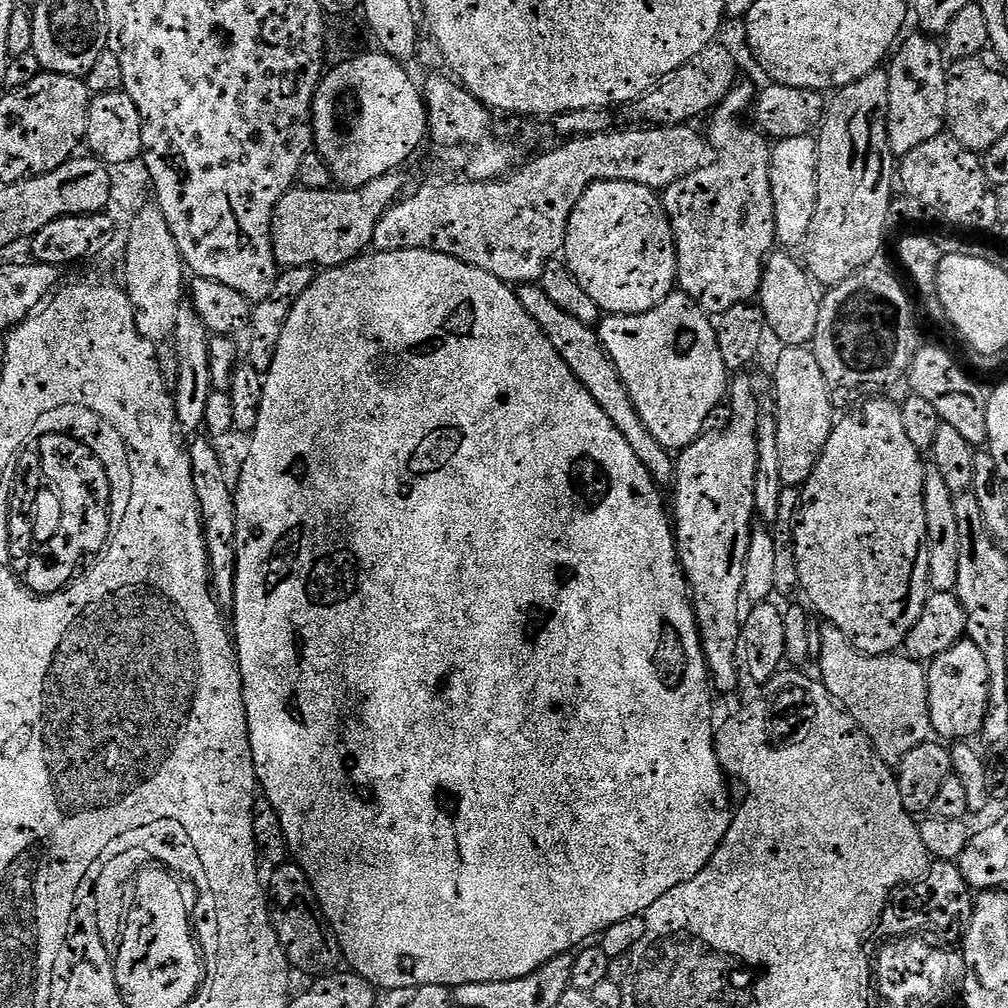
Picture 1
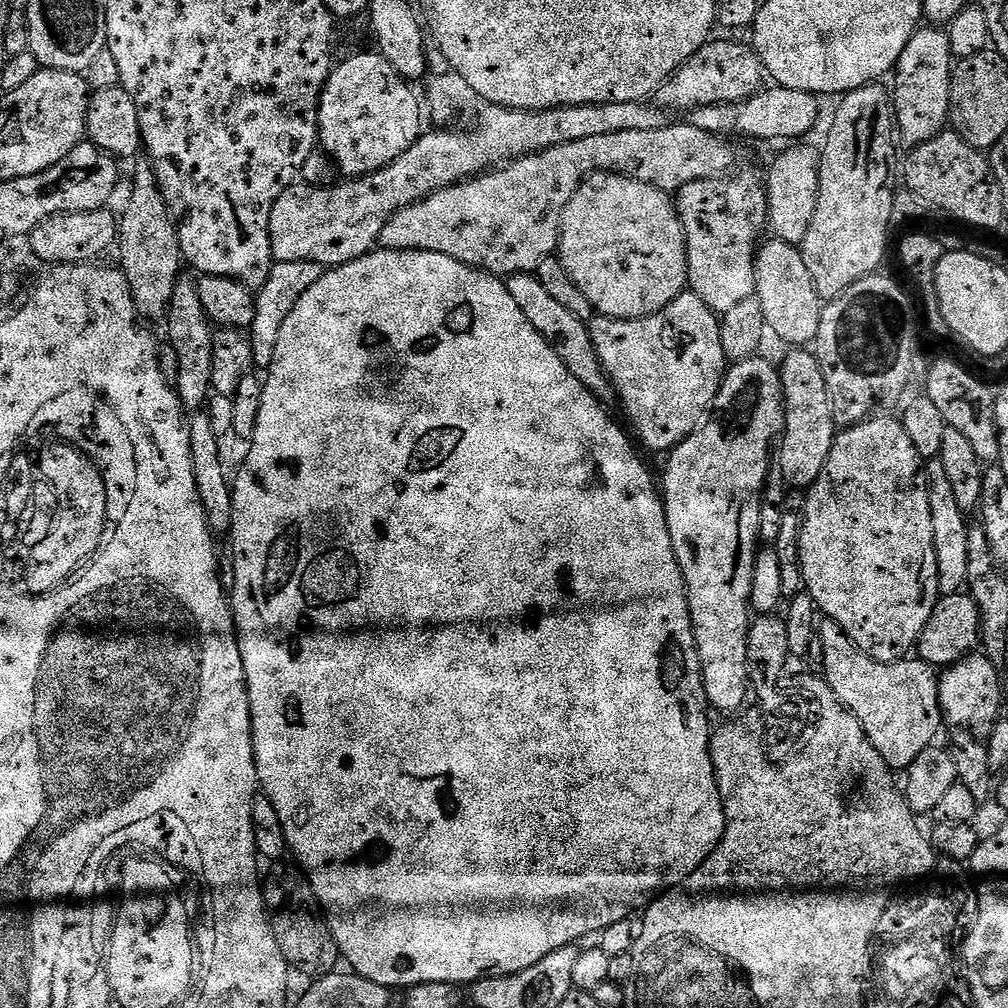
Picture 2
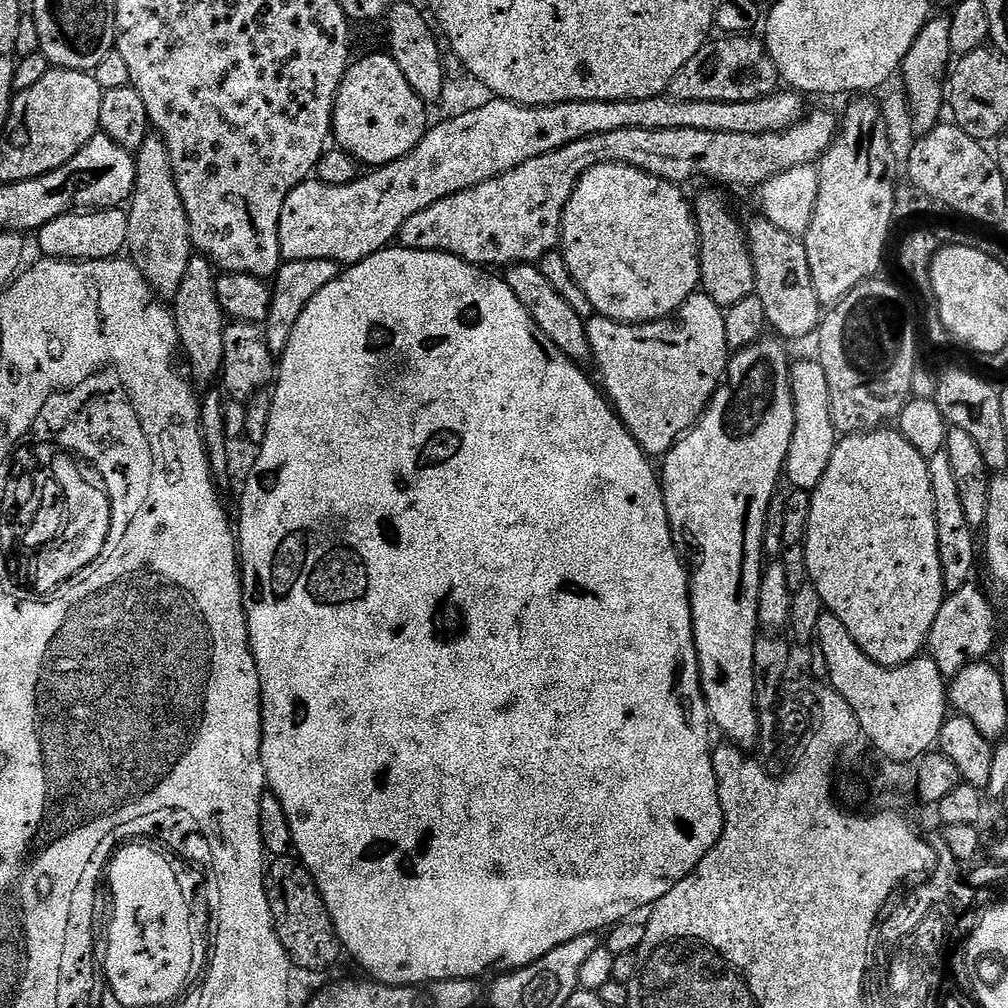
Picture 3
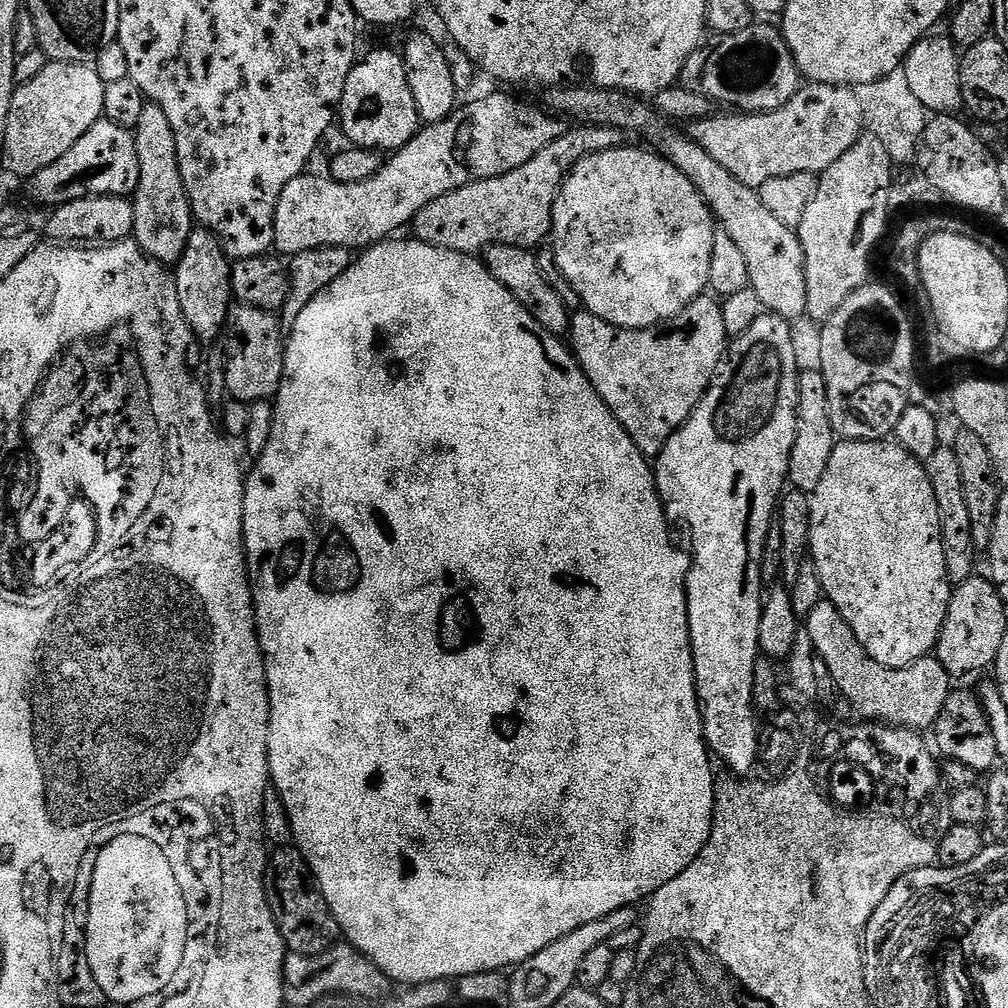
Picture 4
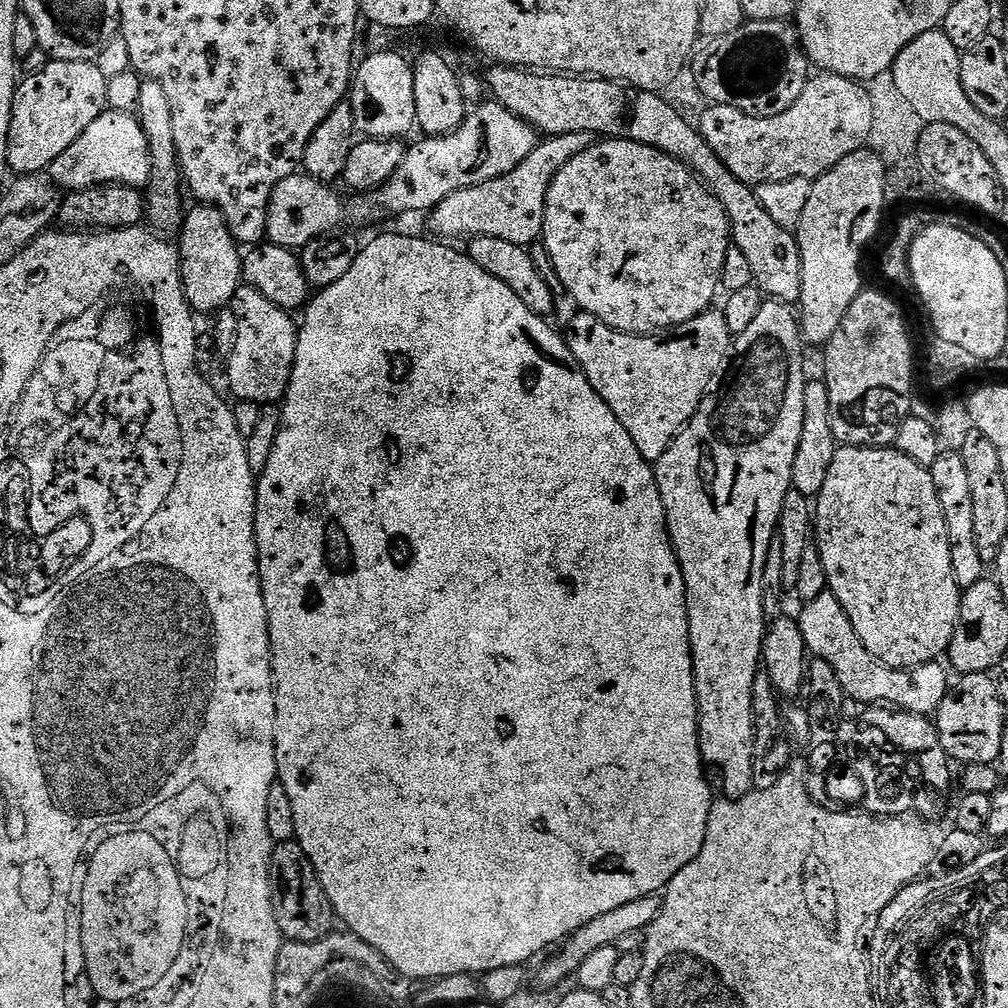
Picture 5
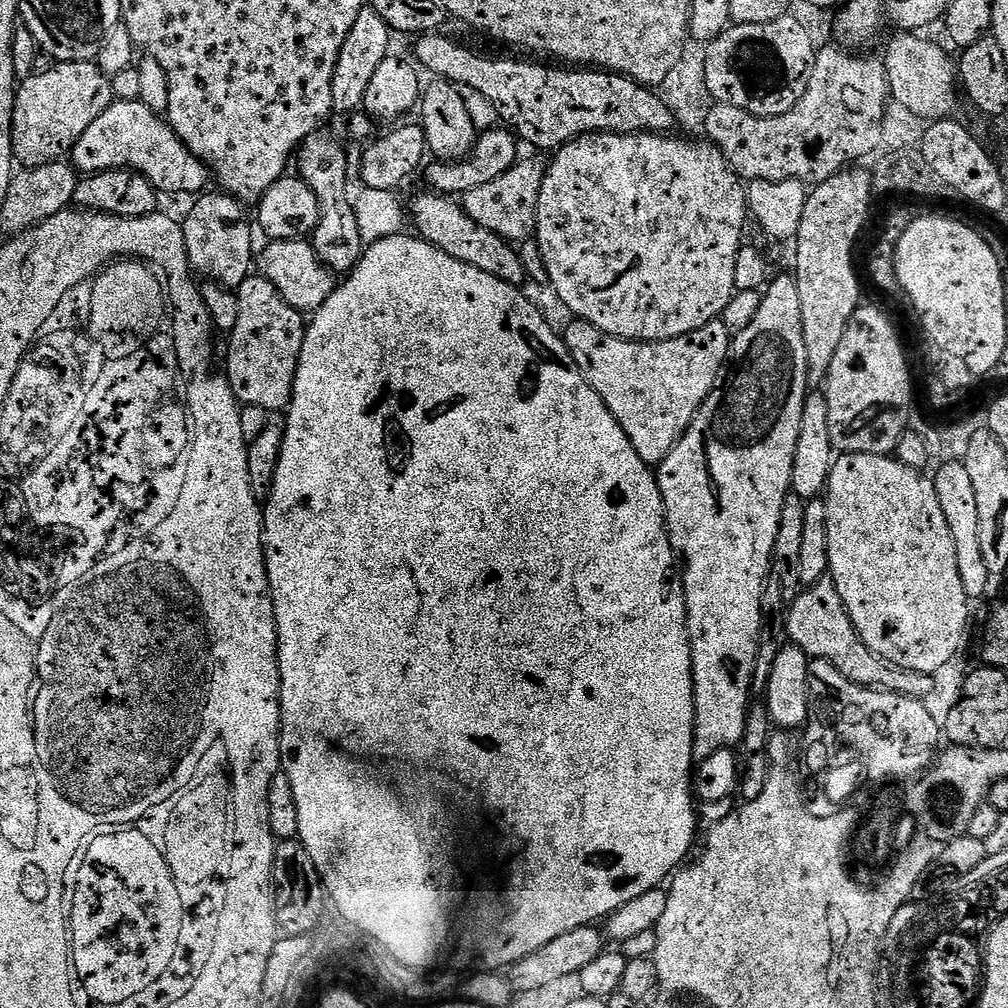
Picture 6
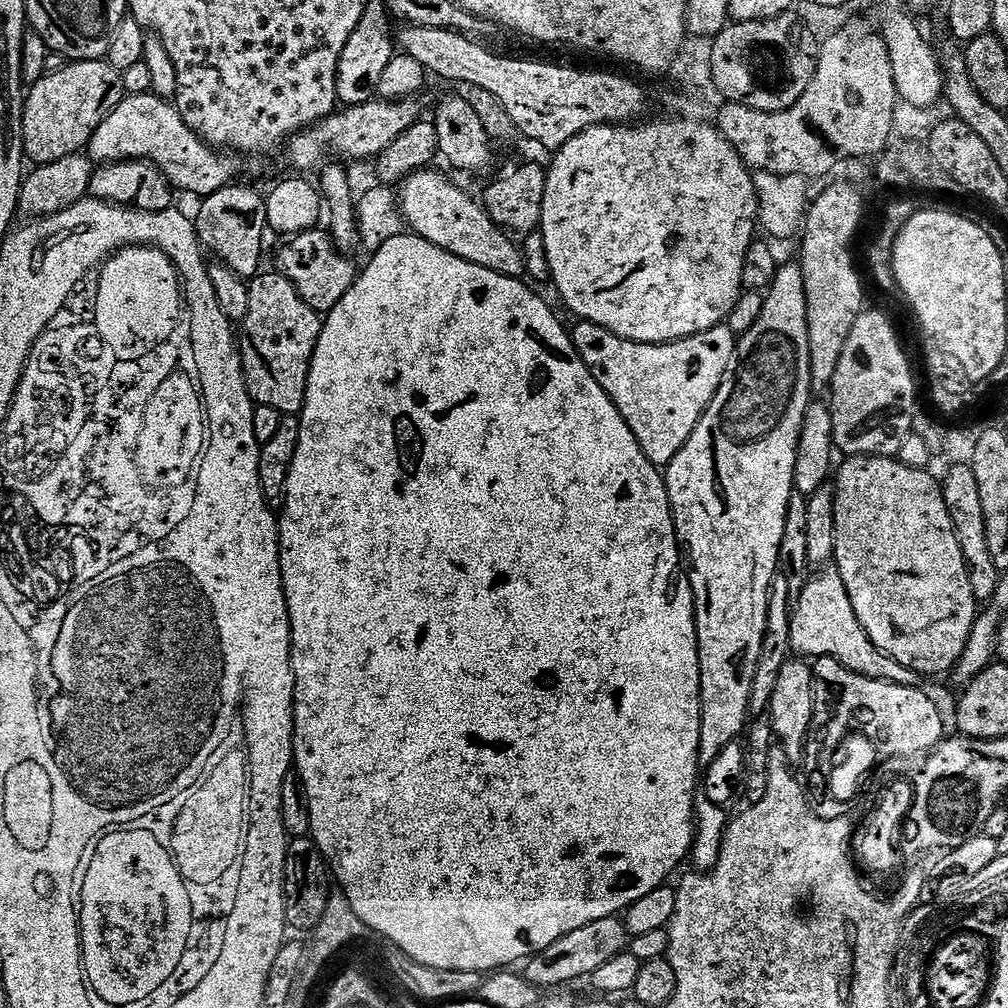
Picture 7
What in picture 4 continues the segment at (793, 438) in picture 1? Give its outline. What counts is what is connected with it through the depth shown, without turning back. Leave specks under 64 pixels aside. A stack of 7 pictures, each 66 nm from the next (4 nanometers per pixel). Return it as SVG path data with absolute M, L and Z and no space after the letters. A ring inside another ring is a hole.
M819 370L801 371L800 373L800 421L798 434L794 442L794 450L788 467L788 479L791 487L798 492L811 494L818 490L822 482L822 474L826 474L826 466L830 466L830 458L838 443L838 437L832 431L830 418L830 402L828 401L828 383Z

